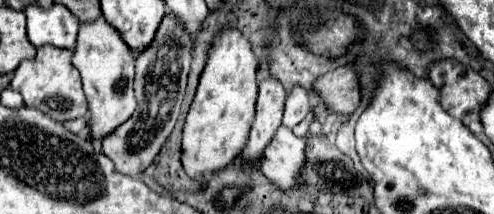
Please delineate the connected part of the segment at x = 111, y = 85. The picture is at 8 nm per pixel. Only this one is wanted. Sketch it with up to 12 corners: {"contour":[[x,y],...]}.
{"contour":[[99,18],[79,26],[73,66],[89,138],[131,118],[135,56]]}

